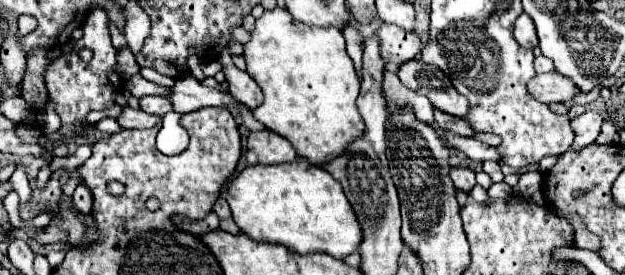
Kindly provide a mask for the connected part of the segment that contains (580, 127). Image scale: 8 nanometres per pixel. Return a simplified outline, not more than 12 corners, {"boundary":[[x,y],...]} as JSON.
{"boundary":[[587,110],[571,120],[575,140],[569,150],[593,144],[603,116]]}

